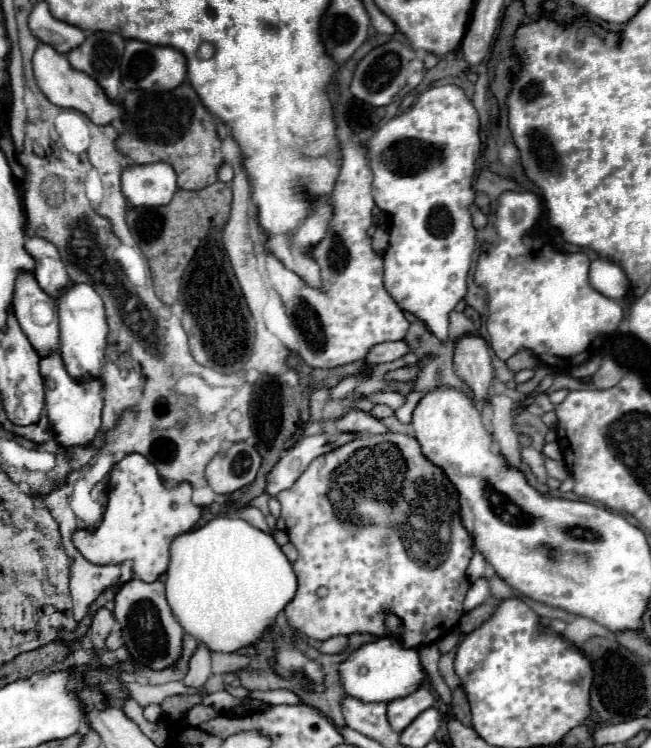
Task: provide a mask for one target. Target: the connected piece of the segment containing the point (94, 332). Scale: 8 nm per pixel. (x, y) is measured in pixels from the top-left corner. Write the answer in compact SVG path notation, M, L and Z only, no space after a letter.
M72 284L68 288L60 290L60 296L56 298L58 304L58 316L60 316L60 340L62 340L62 360L72 378L80 376L96 376L100 378L100 370L104 364L104 346L106 346L106 334L108 324L104 316L102 298L94 288L88 284Z

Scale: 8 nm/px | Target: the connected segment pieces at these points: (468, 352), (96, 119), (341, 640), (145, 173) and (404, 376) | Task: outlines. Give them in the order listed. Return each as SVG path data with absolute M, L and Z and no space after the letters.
M466 334L456 340L454 346L454 372L474 392L476 400L484 402L490 398L492 384L492 360L488 342L478 334Z
M40 44L36 48L34 66L36 66L36 72L34 72L36 82L38 82L40 90L46 94L46 98L52 104L56 104L60 108L78 110L78 112L86 114L98 126L108 126L114 120L122 120L122 116L126 116L126 112L122 112L122 104L120 102L112 102L106 96L106 92L102 92L100 84L92 76L86 76L86 72L78 72L76 68L72 68L70 62L66 60L66 56L56 52L52 46Z
M332 636L332 638L324 640L318 650L320 650L322 654L336 654L336 652L340 652L344 646L346 646L346 638L344 638L344 636Z
M164 162L132 166L122 174L122 192L132 206L166 206L176 190L176 174Z
M416 366L416 368L402 368L402 370L396 370L396 372L390 372L386 378L400 380L400 382L408 382L408 380L416 378L418 372L420 372L420 366Z

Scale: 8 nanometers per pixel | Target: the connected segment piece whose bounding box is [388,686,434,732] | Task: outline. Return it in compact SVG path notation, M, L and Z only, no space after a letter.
M420 686L414 694L388 704L388 722L394 732L402 732L418 714L430 706L434 706L434 696L426 686Z

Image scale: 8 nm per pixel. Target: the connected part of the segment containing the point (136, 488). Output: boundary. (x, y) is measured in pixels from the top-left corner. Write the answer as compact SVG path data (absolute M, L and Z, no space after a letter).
M142 454L124 456L110 472L106 486L108 504L98 528L76 530L74 546L92 564L132 564L136 578L154 582L168 568L170 542L200 520L204 508L192 502L192 486L188 482L168 486L154 464Z

